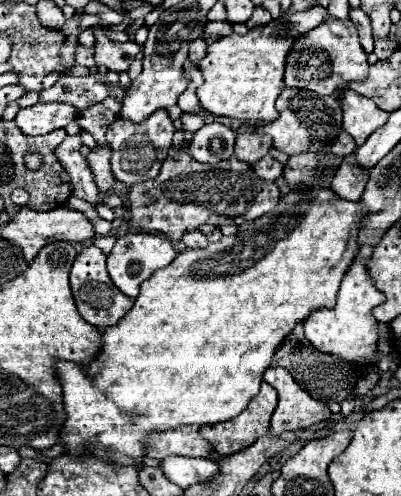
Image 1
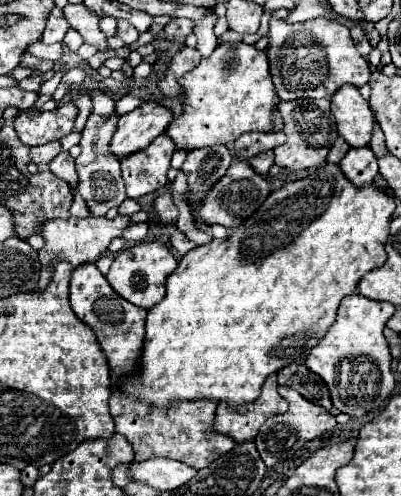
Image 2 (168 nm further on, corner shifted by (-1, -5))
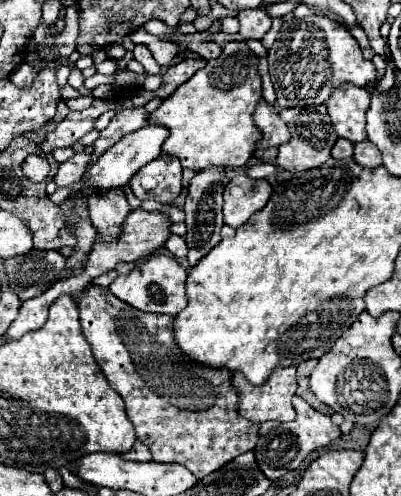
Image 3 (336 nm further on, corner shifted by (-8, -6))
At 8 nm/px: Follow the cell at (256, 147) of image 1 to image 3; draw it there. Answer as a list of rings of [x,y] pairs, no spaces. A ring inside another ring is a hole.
[[[264,100],[258,104],[254,112],[254,124],[262,128],[262,139],[256,144],[258,150],[268,146],[282,146],[290,138],[288,126],[280,120],[276,112],[272,112],[272,106],[268,106]]]

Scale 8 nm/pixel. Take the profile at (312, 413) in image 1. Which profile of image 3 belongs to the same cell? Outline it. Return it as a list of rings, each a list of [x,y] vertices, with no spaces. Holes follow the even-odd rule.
[[[294,396],[294,406],[296,406],[296,420],[294,422],[288,422],[288,424],[280,424],[276,430],[270,430],[268,434],[260,436],[258,438],[258,444],[254,448],[254,454],[256,454],[256,460],[258,460],[258,466],[260,470],[270,478],[270,480],[276,480],[276,478],[282,478],[288,470],[296,470],[302,466],[304,458],[316,450],[316,448],[322,448],[322,446],[328,446],[334,438],[340,436],[340,428],[332,424],[330,416],[314,410],[308,402],[304,402],[300,396]]]

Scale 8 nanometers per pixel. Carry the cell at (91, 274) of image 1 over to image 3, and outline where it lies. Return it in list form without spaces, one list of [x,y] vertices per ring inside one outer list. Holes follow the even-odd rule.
[[[88,284],[78,300],[82,332],[92,346],[94,358],[100,364],[110,386],[124,398],[128,420],[136,428],[136,436],[144,442],[156,462],[178,462],[196,478],[218,470],[236,456],[254,450],[258,442],[258,426],[238,416],[238,396],[226,370],[210,370],[186,358],[172,336],[172,316],[150,314],[118,300],[106,286]]]

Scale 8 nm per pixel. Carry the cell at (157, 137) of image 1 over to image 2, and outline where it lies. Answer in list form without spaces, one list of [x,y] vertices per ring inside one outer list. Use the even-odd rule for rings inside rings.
[[[161,135],[149,145],[149,149],[143,149],[141,153],[133,153],[133,157],[127,157],[121,161],[123,181],[127,187],[127,197],[139,199],[147,193],[153,193],[161,187],[165,187],[167,171],[173,155],[173,143],[169,137]]]

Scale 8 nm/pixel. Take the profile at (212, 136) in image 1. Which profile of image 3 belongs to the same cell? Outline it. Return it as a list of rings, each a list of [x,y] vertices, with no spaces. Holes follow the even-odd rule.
[[[220,166],[198,170],[188,186],[188,196],[184,204],[186,212],[186,244],[188,244],[188,264],[194,266],[204,254],[208,254],[220,242],[220,228],[222,222],[222,194],[224,194],[224,178],[228,178],[228,170],[220,170]]]

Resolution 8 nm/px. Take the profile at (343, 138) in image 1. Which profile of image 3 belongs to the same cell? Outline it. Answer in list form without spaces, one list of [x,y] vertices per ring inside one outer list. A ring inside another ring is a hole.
[[[338,138],[334,148],[332,148],[332,158],[348,160],[348,158],[352,158],[352,154],[354,154],[354,144],[348,142],[346,138]]]

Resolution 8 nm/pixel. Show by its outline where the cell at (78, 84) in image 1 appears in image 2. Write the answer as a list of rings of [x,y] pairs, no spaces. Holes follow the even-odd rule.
[[[89,91],[93,99],[93,113],[89,115],[89,121],[85,125],[85,135],[81,137],[81,155],[75,159],[77,165],[77,175],[79,175],[79,185],[77,191],[85,199],[89,211],[93,217],[105,215],[111,207],[119,207],[125,199],[125,185],[121,179],[121,169],[119,161],[111,157],[109,153],[109,141],[117,129],[119,115],[115,113],[115,101],[105,93],[105,91]]]

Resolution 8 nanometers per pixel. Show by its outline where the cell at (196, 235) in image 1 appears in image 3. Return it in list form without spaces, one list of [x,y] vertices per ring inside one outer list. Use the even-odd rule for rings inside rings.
[[[172,234],[170,238],[168,238],[168,242],[166,242],[166,248],[176,256],[176,258],[180,258],[180,260],[184,260],[186,258],[186,254],[188,254],[188,246],[186,246],[186,240],[182,238],[182,236],[176,236],[176,234]]]

